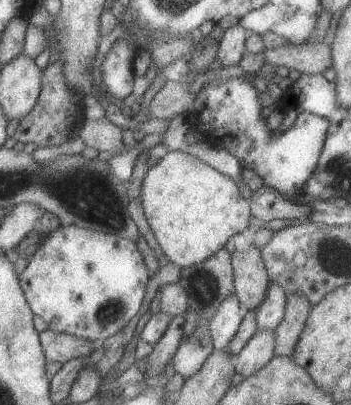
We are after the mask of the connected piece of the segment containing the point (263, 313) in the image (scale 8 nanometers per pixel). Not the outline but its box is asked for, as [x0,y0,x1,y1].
[256,282,286,329]

